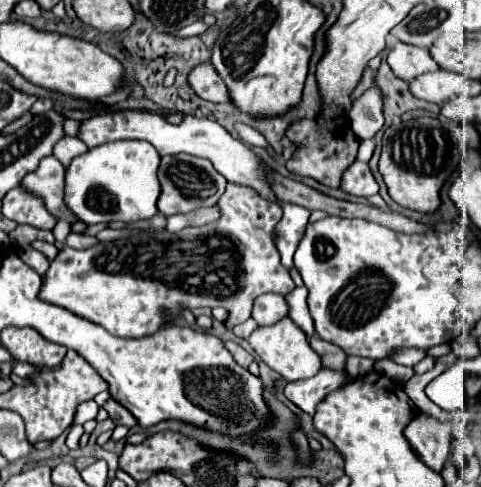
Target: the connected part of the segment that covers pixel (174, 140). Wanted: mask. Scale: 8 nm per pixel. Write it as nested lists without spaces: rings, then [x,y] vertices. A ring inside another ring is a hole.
[[[126,110],[126,112],[118,112],[118,114],[94,114],[86,120],[82,120],[80,128],[78,128],[78,140],[82,140],[88,148],[94,148],[94,146],[100,146],[100,144],[112,142],[112,140],[124,140],[124,138],[146,140],[158,150],[160,156],[186,152],[192,156],[208,158],[208,160],[212,160],[214,168],[222,176],[226,176],[226,180],[252,186],[262,198],[278,202],[264,180],[264,172],[260,168],[260,158],[248,146],[244,146],[240,140],[232,138],[218,122],[186,116],[182,124],[174,126],[174,124],[166,122],[162,116],[158,118],[158,114],[140,114],[140,112]]]

